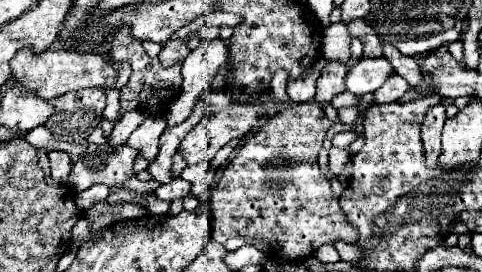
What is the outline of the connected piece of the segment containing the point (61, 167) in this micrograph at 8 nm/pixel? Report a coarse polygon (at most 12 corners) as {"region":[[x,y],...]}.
{"region":[[50,151],[52,179],[66,183],[72,169],[70,155]]}

